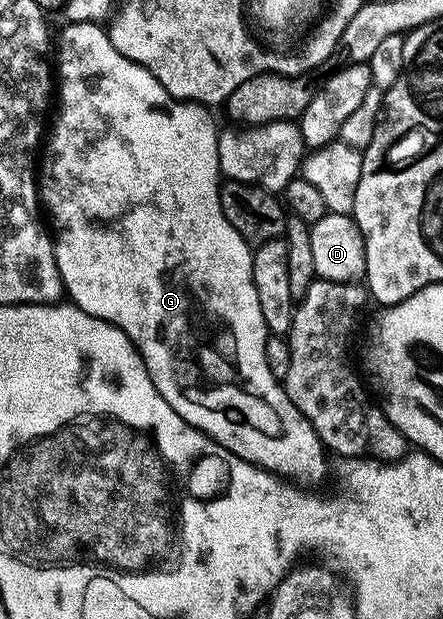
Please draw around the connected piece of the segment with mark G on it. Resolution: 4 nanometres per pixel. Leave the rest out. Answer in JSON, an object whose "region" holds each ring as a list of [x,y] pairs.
{"region":[[[77,21],[63,27],[65,29],[61,31],[60,38],[57,41],[55,38],[54,41],[54,69],[58,74],[60,110],[56,113],[56,122],[53,125],[51,122],[50,132],[38,161],[38,201],[50,222],[52,250],[56,256],[56,266],[67,300],[86,311],[86,315],[94,315],[111,325],[117,325],[131,339],[146,367],[148,380],[154,383],[158,395],[162,395],[164,399],[164,404],[169,405],[172,412],[179,414],[183,421],[189,421],[195,429],[201,429],[211,441],[217,441],[223,449],[238,455],[246,463],[256,465],[267,473],[275,473],[288,483],[295,482],[300,487],[318,484],[328,473],[328,461],[324,458],[326,446],[314,431],[314,427],[302,415],[302,411],[298,411],[298,407],[290,403],[288,392],[267,366],[264,348],[270,332],[262,317],[258,291],[255,290],[254,277],[251,275],[254,249],[242,239],[242,235],[238,235],[238,231],[234,231],[230,219],[226,219],[222,211],[222,174],[216,142],[218,128],[216,129],[211,115],[208,114],[211,112],[202,104],[173,98],[157,78],[146,71],[146,67],[126,59],[126,55],[122,55],[118,47],[110,43],[108,36],[102,35],[101,26],[97,22]]]}

